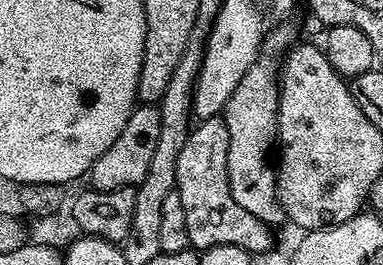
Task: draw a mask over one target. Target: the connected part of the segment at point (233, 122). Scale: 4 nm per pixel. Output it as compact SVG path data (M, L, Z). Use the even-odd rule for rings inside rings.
M284 23L271 30L263 41L262 55L256 59L253 67L249 67L245 79L237 83L221 114L225 127L229 127L229 191L233 199L237 199L237 204L249 211L249 215L272 227L284 224L285 214L279 205L279 192L275 182L277 169L273 164L273 150L277 145L279 127L281 65L271 57L282 58L292 48L296 38L294 39L295 33L289 26L290 24Z

